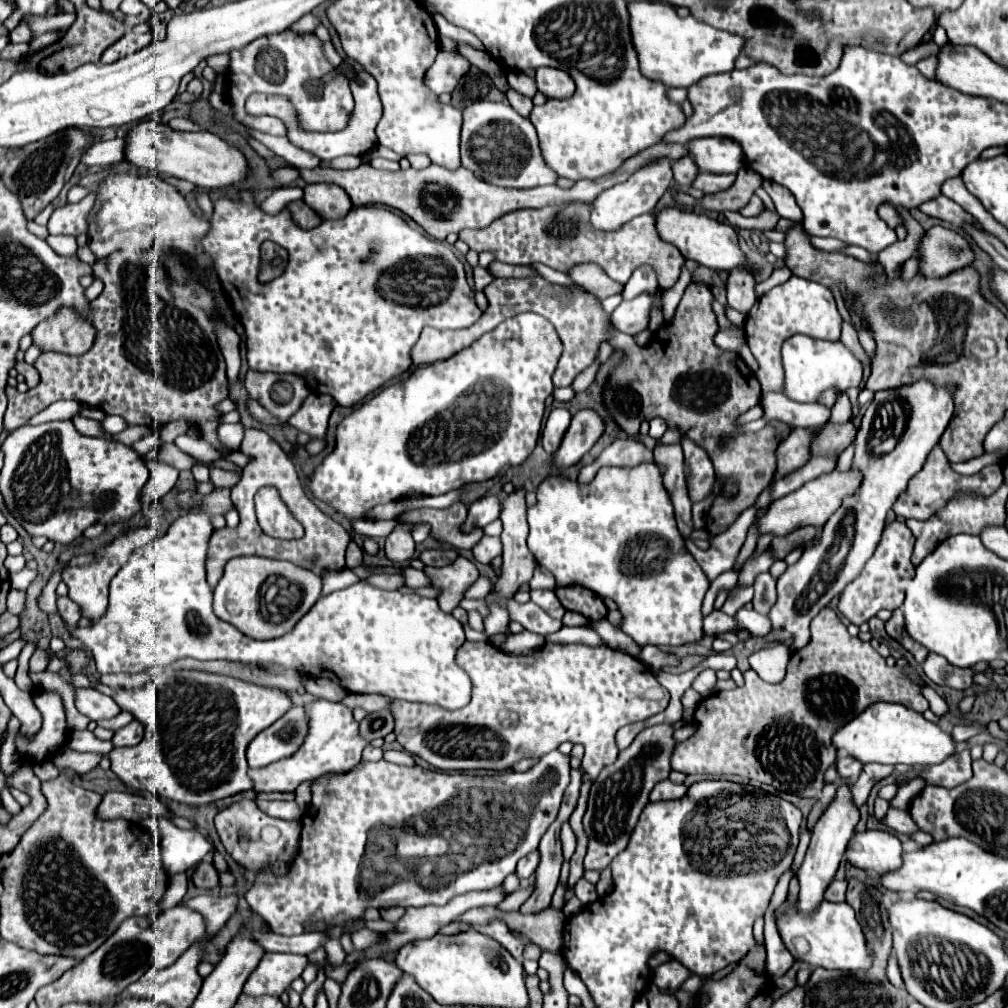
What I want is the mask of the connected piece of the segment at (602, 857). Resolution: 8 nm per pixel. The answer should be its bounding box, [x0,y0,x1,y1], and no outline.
[584,725,674,871]

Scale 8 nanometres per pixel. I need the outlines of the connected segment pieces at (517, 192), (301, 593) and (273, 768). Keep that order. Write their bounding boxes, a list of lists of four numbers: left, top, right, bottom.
[[298,143,688,241],[214,557,322,639],[248,701,364,791]]

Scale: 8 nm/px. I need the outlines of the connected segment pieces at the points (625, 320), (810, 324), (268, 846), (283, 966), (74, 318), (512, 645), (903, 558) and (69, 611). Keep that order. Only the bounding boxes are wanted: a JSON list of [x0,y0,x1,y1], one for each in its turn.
[[610,289,662,337],[744,275,842,393],[216,799,300,873],[244,953,308,997],[34,307,94,355],[500,631,544,655],[838,521,914,625],[58,597,80,625]]

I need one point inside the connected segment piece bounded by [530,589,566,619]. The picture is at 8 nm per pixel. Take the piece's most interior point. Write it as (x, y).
(546, 599)

